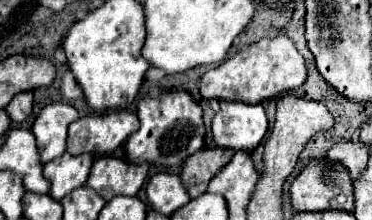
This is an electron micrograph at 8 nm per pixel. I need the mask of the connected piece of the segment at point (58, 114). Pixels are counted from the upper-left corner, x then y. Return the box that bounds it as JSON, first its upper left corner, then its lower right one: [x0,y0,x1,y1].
[32,103,78,163]

